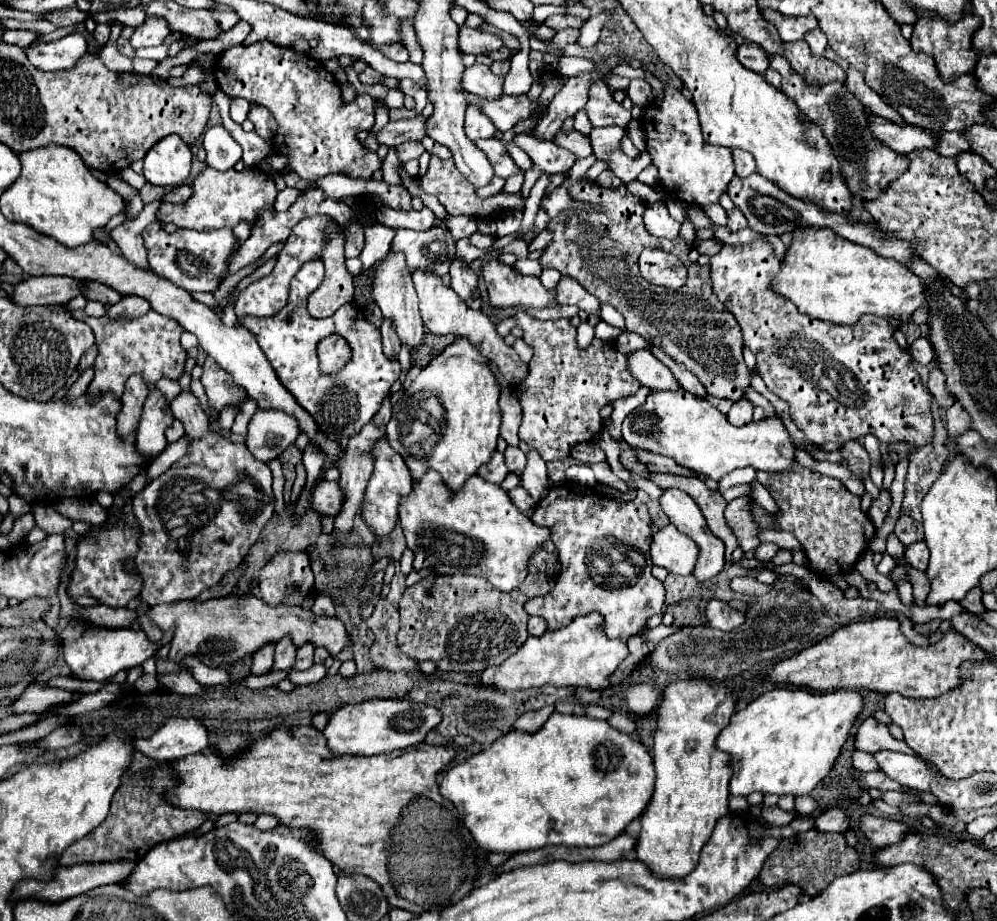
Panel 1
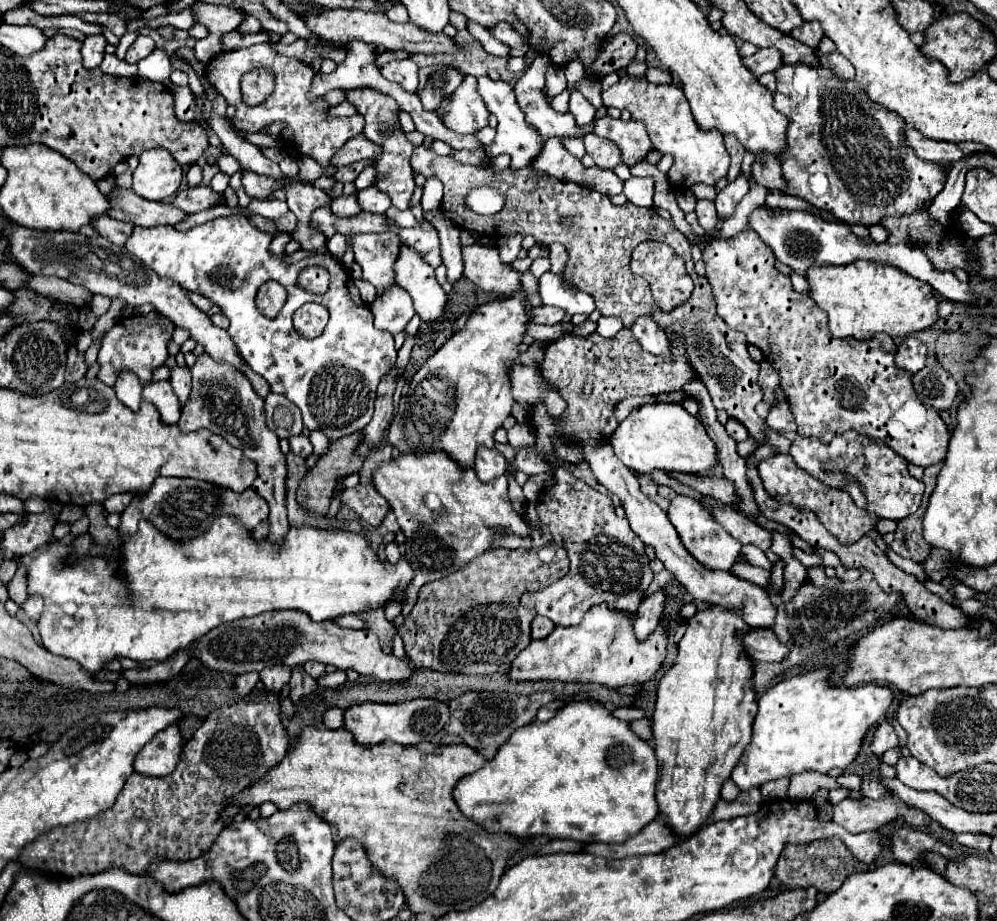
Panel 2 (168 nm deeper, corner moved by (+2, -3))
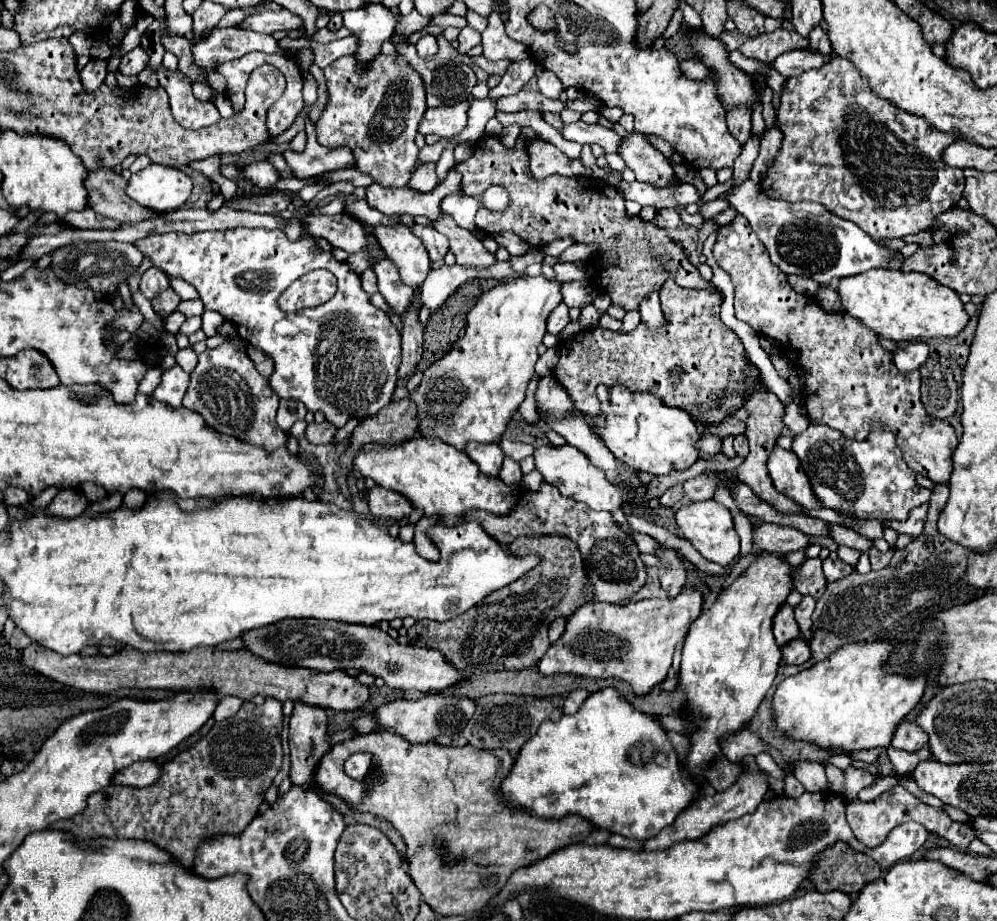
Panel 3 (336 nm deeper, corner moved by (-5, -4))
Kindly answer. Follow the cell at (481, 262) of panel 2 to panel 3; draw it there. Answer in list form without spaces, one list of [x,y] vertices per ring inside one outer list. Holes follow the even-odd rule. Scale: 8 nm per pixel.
[[[442,211],[442,219],[430,223],[438,233],[444,233],[450,239],[450,251],[456,255],[456,263],[466,267],[488,267],[496,257],[484,249],[484,245],[468,231],[456,225],[456,221]]]

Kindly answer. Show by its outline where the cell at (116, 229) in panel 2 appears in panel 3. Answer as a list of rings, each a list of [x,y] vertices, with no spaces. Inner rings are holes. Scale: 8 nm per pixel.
[[[90,207],[82,211],[70,211],[68,215],[64,215],[62,223],[72,229],[100,229],[100,217],[96,217]]]

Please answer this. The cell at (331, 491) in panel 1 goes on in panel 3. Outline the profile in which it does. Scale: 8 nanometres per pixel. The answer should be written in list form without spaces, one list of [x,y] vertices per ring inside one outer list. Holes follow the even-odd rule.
[[[374,487],[370,489],[368,493],[368,499],[370,499],[370,511],[376,519],[404,519],[412,513],[412,503],[404,497],[404,495],[398,495],[396,491],[390,491],[390,489],[384,489],[384,487]]]

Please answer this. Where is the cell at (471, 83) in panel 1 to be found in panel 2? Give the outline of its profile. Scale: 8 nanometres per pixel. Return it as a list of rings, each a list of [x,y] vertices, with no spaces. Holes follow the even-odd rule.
[[[481,76],[477,78],[477,92],[479,96],[483,98],[487,110],[497,116],[499,120],[499,126],[497,126],[497,136],[495,136],[495,142],[491,146],[485,148],[487,156],[497,156],[497,154],[503,154],[507,152],[511,156],[511,170],[521,170],[525,168],[541,150],[543,146],[543,138],[537,134],[537,130],[533,126],[529,126],[523,118],[523,112],[519,110],[517,102],[515,102],[515,94],[513,94],[513,88],[505,82],[505,80],[491,80],[489,76]]]

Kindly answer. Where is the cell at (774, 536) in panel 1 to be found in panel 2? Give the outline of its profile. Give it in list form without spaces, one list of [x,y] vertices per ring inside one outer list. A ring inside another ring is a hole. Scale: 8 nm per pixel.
[[[701,496],[699,504],[705,510],[709,510],[709,514],[713,514],[715,522],[719,522],[719,526],[723,524],[723,528],[737,542],[753,544],[753,546],[757,546],[761,550],[769,550],[769,546],[771,546],[771,532],[767,532],[759,524],[755,524],[753,520],[749,520],[747,516],[737,512],[731,504],[715,502],[715,498],[707,498],[707,496]]]

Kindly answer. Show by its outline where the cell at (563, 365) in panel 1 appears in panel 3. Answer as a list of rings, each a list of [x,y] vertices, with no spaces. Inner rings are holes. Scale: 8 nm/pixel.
[[[668,279],[659,291],[662,311],[666,315],[666,327],[658,331],[640,323],[634,331],[610,331],[604,327],[594,327],[592,331],[580,333],[566,345],[560,353],[560,361],[554,369],[554,377],[562,383],[574,407],[588,417],[596,417],[600,413],[600,403],[596,399],[596,387],[624,383],[632,391],[650,391],[656,393],[666,405],[686,409],[694,421],[702,421],[708,425],[722,423],[732,417],[738,409],[744,407],[746,399],[754,391],[768,391],[760,377],[760,369],[748,359],[748,353],[738,339],[738,335],[728,329],[720,319],[720,305],[724,301],[720,291],[714,289],[684,289],[678,287],[672,279]]]

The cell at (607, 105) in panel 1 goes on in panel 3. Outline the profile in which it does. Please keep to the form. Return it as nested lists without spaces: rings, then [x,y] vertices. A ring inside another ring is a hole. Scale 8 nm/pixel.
[[[630,133],[620,145],[620,157],[636,173],[638,181],[656,187],[670,187],[676,181],[668,159],[646,141],[644,133]]]

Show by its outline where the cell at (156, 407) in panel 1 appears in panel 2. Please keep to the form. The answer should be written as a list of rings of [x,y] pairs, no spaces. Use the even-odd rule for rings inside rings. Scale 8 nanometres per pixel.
[[[151,382],[143,388],[143,398],[147,402],[153,402],[161,422],[163,424],[177,424],[179,416],[181,416],[181,406],[173,394],[173,388],[169,382]]]

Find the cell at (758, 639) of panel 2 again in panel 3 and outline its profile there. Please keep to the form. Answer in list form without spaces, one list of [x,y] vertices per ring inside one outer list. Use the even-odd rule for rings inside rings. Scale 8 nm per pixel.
[[[794,639],[782,647],[782,659],[788,665],[802,665],[810,659],[810,645],[802,639]]]

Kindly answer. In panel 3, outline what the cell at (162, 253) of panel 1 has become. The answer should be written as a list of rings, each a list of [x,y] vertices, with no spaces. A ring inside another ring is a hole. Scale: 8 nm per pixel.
[[[238,227],[224,231],[200,231],[200,233],[164,233],[164,235],[148,235],[134,243],[146,257],[150,257],[152,265],[160,271],[166,271],[170,277],[182,277],[190,285],[194,285],[200,293],[200,299],[206,309],[218,311],[224,319],[234,321],[238,327],[238,335],[262,349],[266,355],[274,359],[274,375],[270,377],[272,389],[278,397],[298,399],[310,411],[322,411],[326,419],[334,427],[346,425],[350,417],[370,417],[386,407],[392,399],[398,381],[400,367],[400,333],[392,325],[392,321],[370,303],[370,295],[360,287],[360,275],[354,273],[348,263],[336,261],[332,253],[322,251],[314,239],[300,237],[296,241],[288,241],[282,231],[266,231],[264,227]],[[314,269],[328,269],[338,279],[336,295],[318,307],[300,309],[292,315],[282,313],[278,307],[278,297],[304,273]],[[324,339],[324,369],[318,367],[318,345]]]

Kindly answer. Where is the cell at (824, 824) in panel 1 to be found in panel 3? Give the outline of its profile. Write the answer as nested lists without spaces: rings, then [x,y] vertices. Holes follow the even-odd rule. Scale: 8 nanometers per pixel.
[[[896,785],[894,789],[882,793],[876,801],[870,801],[870,803],[862,803],[858,799],[850,801],[848,809],[846,809],[846,817],[848,817],[848,825],[854,831],[854,837],[858,837],[866,847],[878,847],[888,837],[888,833],[894,827],[898,827],[898,825],[902,825],[906,821],[916,821],[916,823],[924,825],[930,833],[936,833],[936,835],[944,837],[950,845],[958,847],[960,851],[966,851],[970,841],[976,837],[976,833],[974,833],[974,829],[970,825],[952,821],[946,813],[942,813],[940,809],[934,809],[934,807],[922,803],[918,797],[914,797],[902,785]]]

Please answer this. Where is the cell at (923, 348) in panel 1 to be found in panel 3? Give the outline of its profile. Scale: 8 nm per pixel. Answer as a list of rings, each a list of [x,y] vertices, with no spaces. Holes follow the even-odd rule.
[[[906,343],[906,345],[900,345],[892,351],[894,355],[894,365],[900,369],[900,371],[914,371],[914,369],[920,369],[926,359],[928,359],[928,345],[926,343]]]

